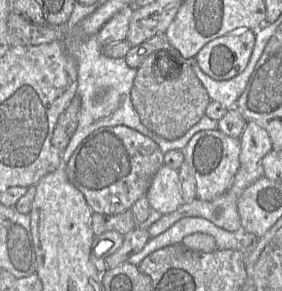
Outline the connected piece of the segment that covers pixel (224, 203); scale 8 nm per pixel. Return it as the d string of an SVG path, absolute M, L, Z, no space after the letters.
M229 188L213 200L204 201L195 198L189 203L182 204L174 212L163 215L147 229L150 239L162 234L185 217L202 217L227 231L234 233L242 231L238 212L238 196Z

